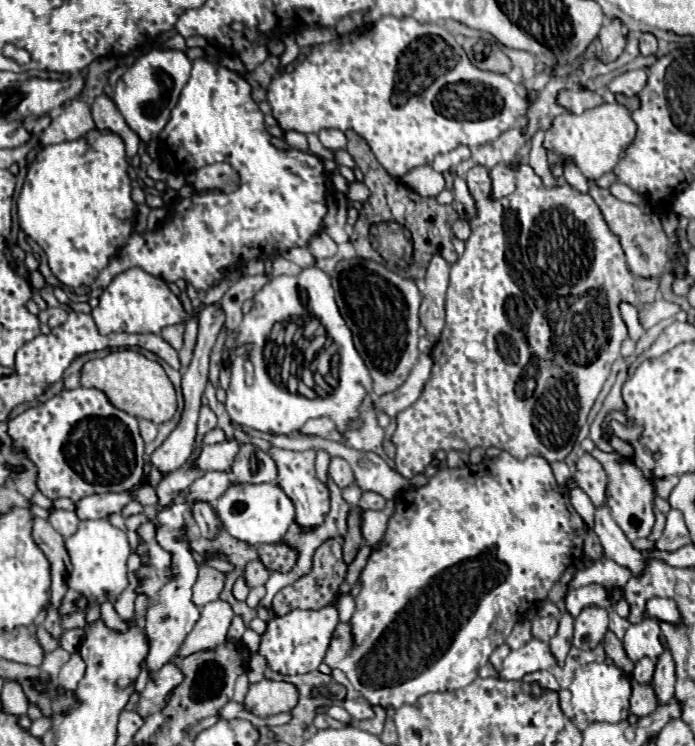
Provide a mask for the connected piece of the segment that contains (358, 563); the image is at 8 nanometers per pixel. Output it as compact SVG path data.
M362 545L362 547L360 547L360 551L358 551L356 559L348 565L348 575L346 575L344 583L340 585L340 593L348 593L348 591L354 587L354 583L358 581L358 577L360 577L360 573L362 573L362 569L364 569L364 565L366 565L368 557L370 557L370 553L372 553L372 547L370 547L370 545Z

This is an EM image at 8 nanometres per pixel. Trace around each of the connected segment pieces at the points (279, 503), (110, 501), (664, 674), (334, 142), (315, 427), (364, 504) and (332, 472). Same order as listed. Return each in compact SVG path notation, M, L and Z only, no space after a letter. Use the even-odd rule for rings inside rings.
M274 483L264 485L232 485L220 501L216 501L216 513L224 525L224 529L244 541L248 545L270 545L280 543L284 533L288 531L290 523L294 521L294 505L288 497L284 497L282 489L276 489Z
M102 493L84 497L84 501L78 501L76 515L80 519L106 519L110 513L120 513L120 509L132 499L128 493Z
M668 649L658 657L656 661L656 671L654 671L654 693L658 697L658 705L666 705L674 699L674 661L672 655L668 653Z
M322 129L318 133L320 141L324 147L332 149L332 151L340 151L340 149L346 149L346 135L340 131L340 129Z
M320 417L316 421L308 421L308 425L304 425L304 433L318 435L318 437L324 437L324 439L332 439L332 441L338 441L338 443L346 441L344 437L332 437L332 421L328 421L326 417Z
M364 491L358 501L358 507L364 511L366 509L384 509L384 505L386 505L386 499L380 497L378 493L370 493L370 491Z
M332 457L332 459L330 459L328 475L330 475L330 479L332 479L340 489L354 483L354 473L352 473L348 461L344 461L342 457Z

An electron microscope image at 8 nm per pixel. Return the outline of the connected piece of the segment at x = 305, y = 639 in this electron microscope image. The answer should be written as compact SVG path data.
M336 605L318 609L318 611L302 611L294 609L288 615L272 615L268 619L266 631L262 635L260 643L260 655L268 661L268 667L282 675L298 675L298 673L310 673L316 671L326 655L328 643L332 639L332 633L338 625L338 611Z

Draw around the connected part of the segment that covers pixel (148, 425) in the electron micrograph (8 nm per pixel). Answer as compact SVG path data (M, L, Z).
M140 419L140 435L142 435L142 439L144 439L146 443L154 441L154 439L156 439L156 433L158 433L158 427L156 427L152 421Z

